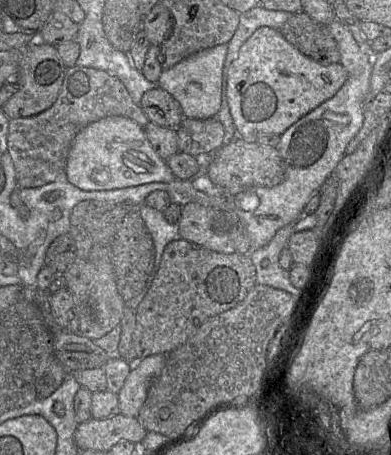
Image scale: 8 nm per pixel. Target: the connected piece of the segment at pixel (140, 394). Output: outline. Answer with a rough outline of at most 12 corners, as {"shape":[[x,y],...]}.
{"shape":[[167,354],[135,363],[118,392],[120,413],[138,417]]}

